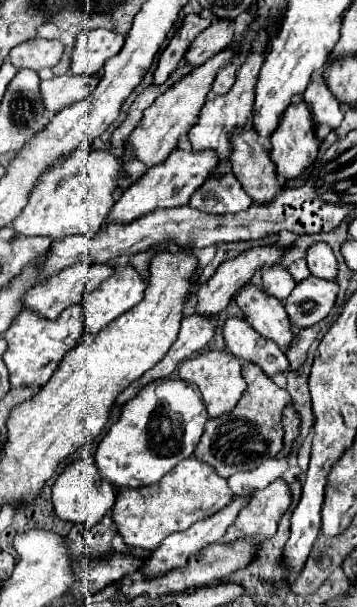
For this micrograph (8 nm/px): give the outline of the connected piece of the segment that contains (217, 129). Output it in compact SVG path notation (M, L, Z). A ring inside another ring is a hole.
M260 32L260 36L256 38L256 42L252 44L252 54L246 58L246 62L238 70L234 88L226 96L210 96L210 100L206 100L206 104L202 106L198 122L188 132L188 138L190 138L190 144L192 144L194 152L212 150L218 156L218 166L212 170L209 178L217 178L226 168L230 168L230 154L232 154L230 138L236 136L236 134L242 134L242 132L250 130L252 124L254 124L252 122L254 120L254 92L256 92L258 72L260 72L262 62L264 62L264 52L268 48L268 46L264 46L264 44L268 44L266 38L268 38L266 32Z

